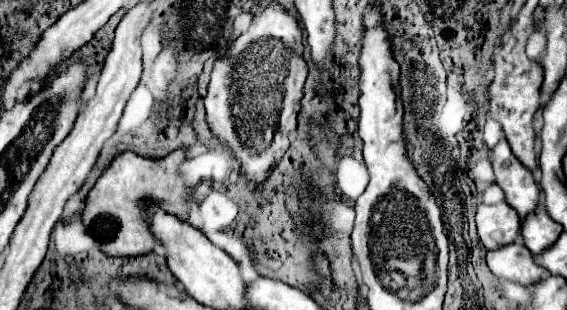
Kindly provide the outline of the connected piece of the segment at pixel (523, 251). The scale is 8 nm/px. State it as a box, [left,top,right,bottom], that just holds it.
[487,242,547,286]

